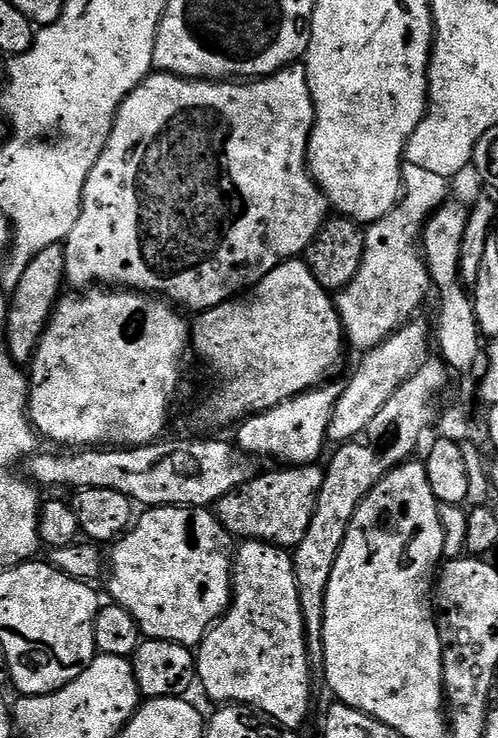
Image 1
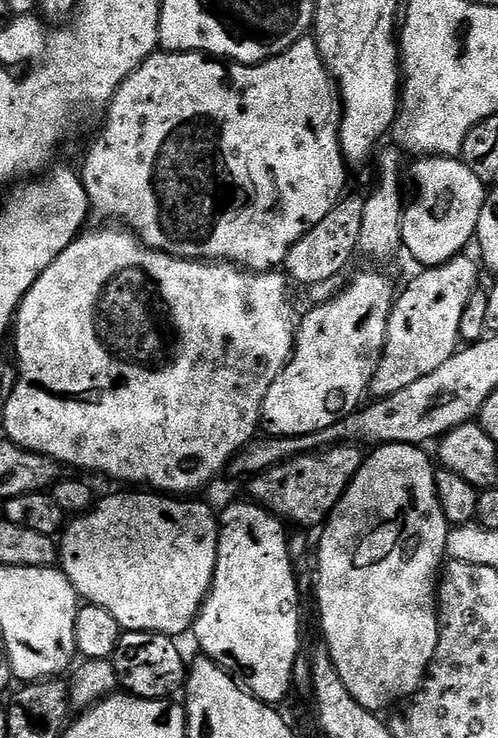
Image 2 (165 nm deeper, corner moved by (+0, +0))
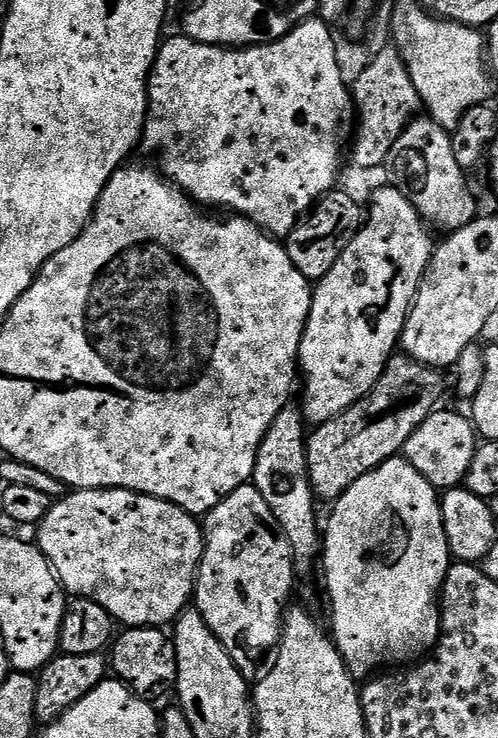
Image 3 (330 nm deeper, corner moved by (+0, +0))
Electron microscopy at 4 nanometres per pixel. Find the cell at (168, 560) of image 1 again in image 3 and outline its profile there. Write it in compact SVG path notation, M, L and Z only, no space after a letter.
M125 488L72 490L53 503L46 518L40 521L38 531L38 547L56 571L65 593L98 602L102 610L112 615L113 621L121 620L121 625L129 628L171 625L193 599L196 573L204 553L204 529L197 517L177 504Z

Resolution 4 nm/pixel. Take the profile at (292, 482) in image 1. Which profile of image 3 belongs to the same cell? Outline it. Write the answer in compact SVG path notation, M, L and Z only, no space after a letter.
M407 354L393 355L378 382L357 404L352 404L342 414L311 429L308 437L308 473L312 491L321 501L339 500L346 489L358 482L358 478L373 472L382 462L399 457L403 453L404 443L410 438L410 434L414 434L414 430L418 430L418 426L422 426L425 418L431 416L437 407L440 376L441 373L437 369L430 368L427 364L419 364Z

